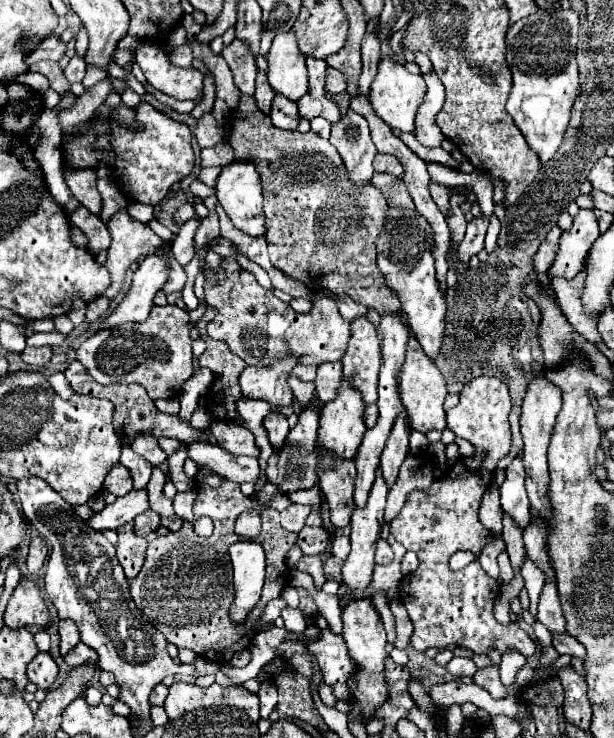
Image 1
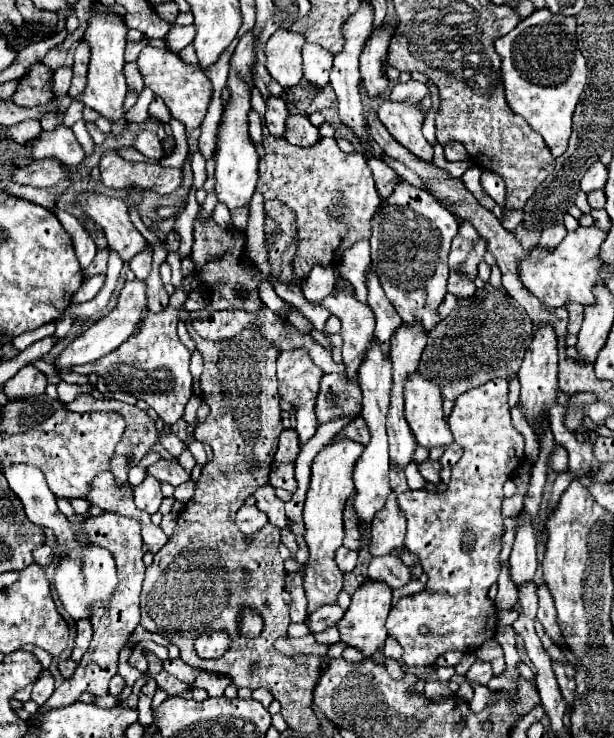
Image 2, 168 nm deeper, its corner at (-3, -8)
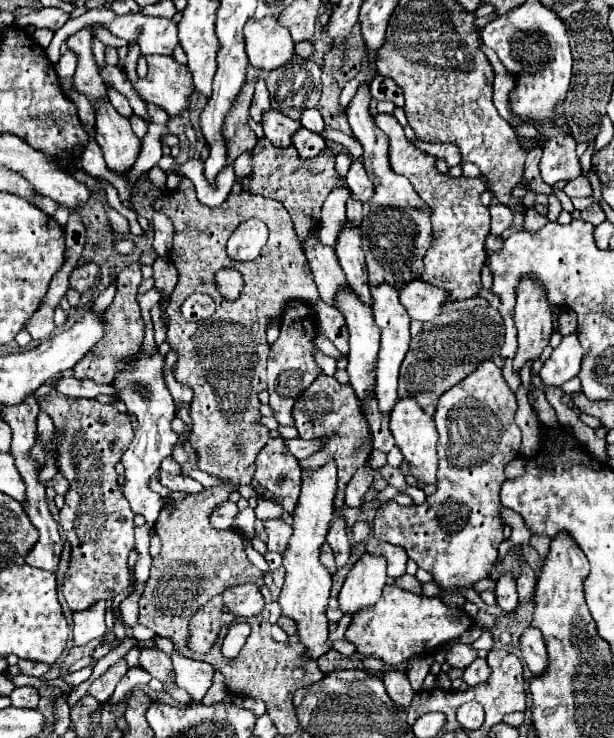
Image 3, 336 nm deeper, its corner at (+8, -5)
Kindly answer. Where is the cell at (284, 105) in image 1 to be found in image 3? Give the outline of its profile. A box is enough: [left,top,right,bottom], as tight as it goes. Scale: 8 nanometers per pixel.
[293,128,325,160]

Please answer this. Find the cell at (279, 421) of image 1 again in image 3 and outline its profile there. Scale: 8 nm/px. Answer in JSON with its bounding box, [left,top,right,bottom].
[253,438,301,514]

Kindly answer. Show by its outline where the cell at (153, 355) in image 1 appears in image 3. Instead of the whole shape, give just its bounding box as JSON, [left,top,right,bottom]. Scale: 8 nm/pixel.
[113,350,177,524]

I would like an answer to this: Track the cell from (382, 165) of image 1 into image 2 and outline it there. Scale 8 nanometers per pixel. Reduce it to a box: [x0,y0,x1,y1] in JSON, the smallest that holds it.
[368,157,398,199]

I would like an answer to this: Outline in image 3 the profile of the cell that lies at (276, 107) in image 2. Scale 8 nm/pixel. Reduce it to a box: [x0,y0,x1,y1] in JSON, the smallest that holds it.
[261,110,301,146]

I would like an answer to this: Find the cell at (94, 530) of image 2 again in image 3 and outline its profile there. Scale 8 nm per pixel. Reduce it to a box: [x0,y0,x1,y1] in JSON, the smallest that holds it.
[37,392,135,610]

